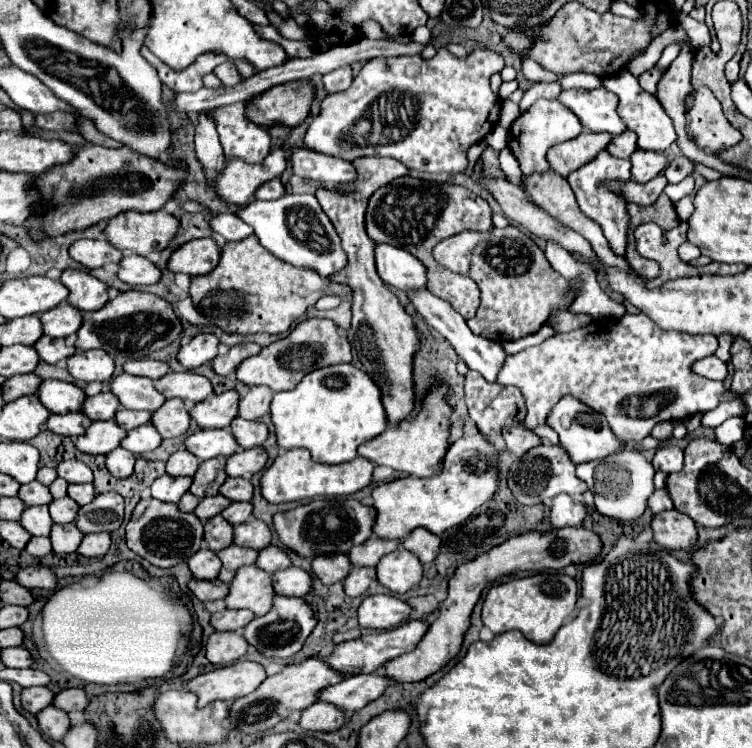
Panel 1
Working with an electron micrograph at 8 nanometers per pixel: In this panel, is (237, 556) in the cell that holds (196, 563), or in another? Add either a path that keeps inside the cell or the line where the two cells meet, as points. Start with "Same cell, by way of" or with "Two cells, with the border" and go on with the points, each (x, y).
Two cells, with the border (217, 553), (218, 558), (221, 562), (220, 573), (218, 574), (217, 579)

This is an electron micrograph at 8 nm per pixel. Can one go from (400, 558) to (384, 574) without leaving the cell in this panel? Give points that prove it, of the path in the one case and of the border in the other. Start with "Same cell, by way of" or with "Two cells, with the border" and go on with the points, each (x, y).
Same cell, by way of (394, 564)

